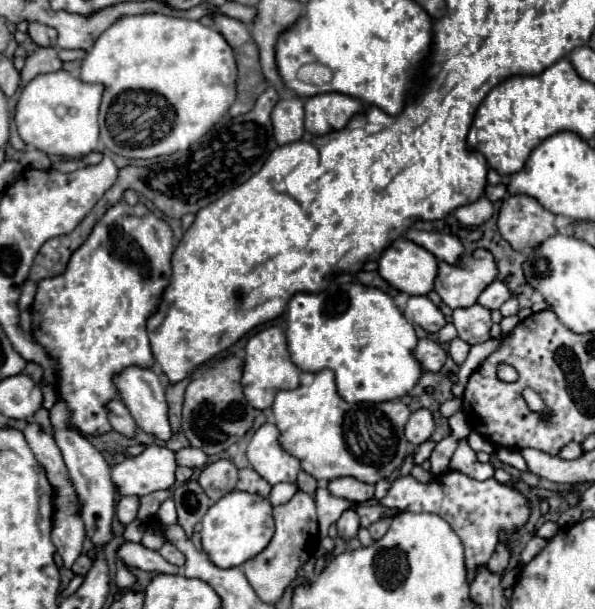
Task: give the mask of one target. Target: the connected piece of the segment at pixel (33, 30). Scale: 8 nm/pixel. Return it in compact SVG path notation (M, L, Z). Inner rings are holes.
M29 23L27 33L39 47L55 47L57 45L57 31L53 27L47 27L43 23Z

